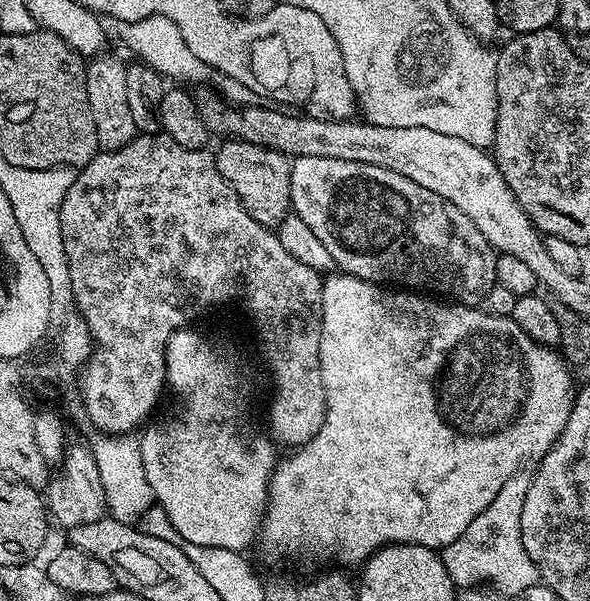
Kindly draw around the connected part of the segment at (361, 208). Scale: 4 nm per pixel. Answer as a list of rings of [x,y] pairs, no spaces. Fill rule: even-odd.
[[[301,156],[294,159],[291,164],[291,208],[297,216],[301,216],[301,220],[305,220],[305,224],[309,224],[309,228],[315,233],[317,240],[321,240],[321,244],[325,244],[325,248],[329,248],[329,256],[333,256],[336,267],[342,273],[352,274],[354,278],[376,284],[394,284],[396,287],[406,288],[411,292],[426,292],[431,296],[442,296],[444,299],[465,306],[482,303],[484,294],[491,289],[495,282],[497,254],[487,243],[485,236],[481,236],[477,224],[473,224],[473,220],[469,220],[469,216],[465,212],[461,212],[461,208],[457,208],[457,204],[429,192],[429,188],[421,188],[421,184],[409,180],[409,176],[396,170],[381,168],[377,164],[365,164],[357,160],[335,160],[333,156]]]

